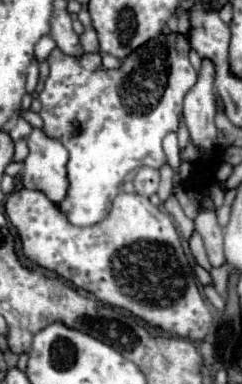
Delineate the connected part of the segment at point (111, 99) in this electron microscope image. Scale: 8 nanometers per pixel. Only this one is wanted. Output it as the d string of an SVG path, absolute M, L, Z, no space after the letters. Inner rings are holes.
M159 35L157 39L151 39L135 53L131 53L123 61L121 69L113 71L105 69L101 65L101 57L95 53L69 57L59 49L53 49L47 63L49 77L43 91L39 93L39 101L43 105L39 115L43 117L45 133L59 139L69 151L67 181L71 181L71 189L67 189L67 197L57 205L69 223L77 227L95 225L107 217L113 197L123 187L123 179L133 175L133 171L143 165L159 169L167 161L161 141L169 131L177 131L183 97L197 81L197 73L191 71L189 65L189 41L185 35ZM77 127L81 133L75 133Z

